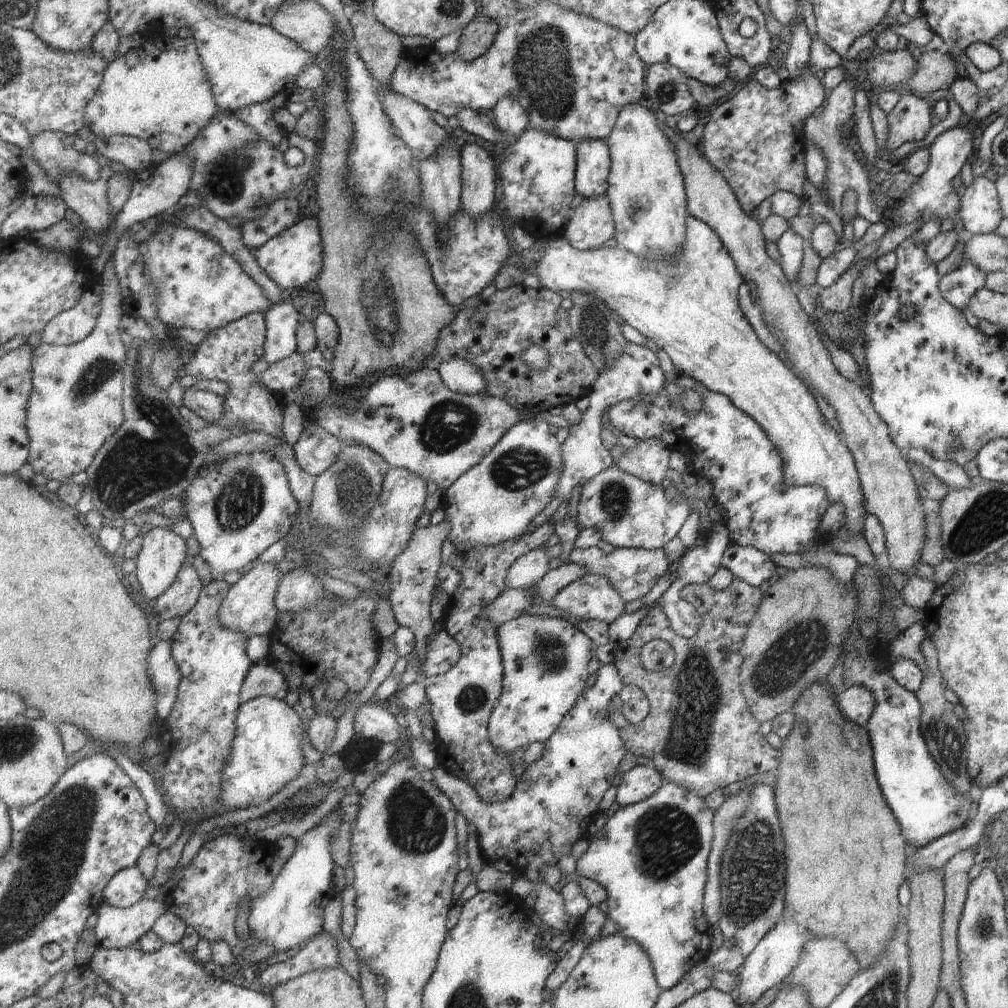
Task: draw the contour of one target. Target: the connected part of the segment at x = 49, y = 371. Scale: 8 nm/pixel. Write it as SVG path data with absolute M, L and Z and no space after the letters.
M109 260L100 281L102 307L98 324L88 337L69 346L42 344L34 349L34 391L27 420L30 435L28 463L47 480L70 482L73 474L86 472L105 442L124 422L124 371L128 343L122 330L124 301L115 260Z

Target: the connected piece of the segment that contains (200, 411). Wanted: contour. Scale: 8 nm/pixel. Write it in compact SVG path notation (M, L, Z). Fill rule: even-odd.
M189 388L184 394L184 407L211 423L217 423L225 414L225 397L213 392Z

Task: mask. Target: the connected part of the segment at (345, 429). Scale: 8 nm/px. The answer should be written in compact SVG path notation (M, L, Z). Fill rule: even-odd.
M436 368L417 369L419 372L411 376L379 376L368 382L361 388L361 401L358 402L353 412L348 412L345 406L329 402L327 398L323 402L317 402L315 398L305 398L304 411L311 420L329 434L339 440L353 440L361 446L367 446L381 454L391 468L403 468L417 476L421 476L425 482L433 482L437 488L448 490L455 485L463 474L467 474L473 466L477 466L505 436L515 424L530 418L535 420L537 414L531 410L517 410L507 404L506 400L486 393L459 394L449 390Z

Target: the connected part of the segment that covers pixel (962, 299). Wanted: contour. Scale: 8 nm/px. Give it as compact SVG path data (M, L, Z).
M964 257L959 267L939 278L938 290L941 298L963 312L971 296L977 290L984 289L985 274L979 268L971 267L971 262Z

